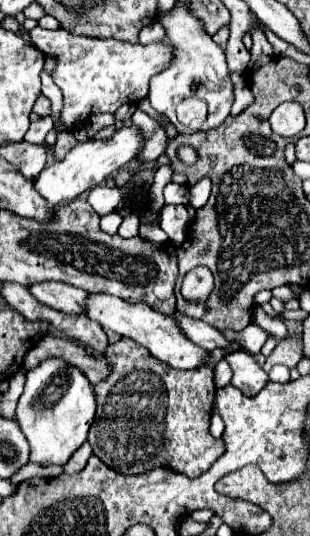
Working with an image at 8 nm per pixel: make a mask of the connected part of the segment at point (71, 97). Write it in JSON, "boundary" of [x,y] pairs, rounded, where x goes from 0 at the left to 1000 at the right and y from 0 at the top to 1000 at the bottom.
{"boundary":[[[113,50],[94,58],[100,80],[184,110],[184,125],[171,132],[171,151],[203,170],[203,207],[197,226],[210,233],[248,237],[306,211],[371,211],[397,192],[442,192],[474,181],[481,151],[494,140],[519,136],[545,125],[558,110],[558,84],[539,76],[474,80],[474,84],[423,84],[371,73],[287,73],[242,69],[210,54],[158,58]]]}

